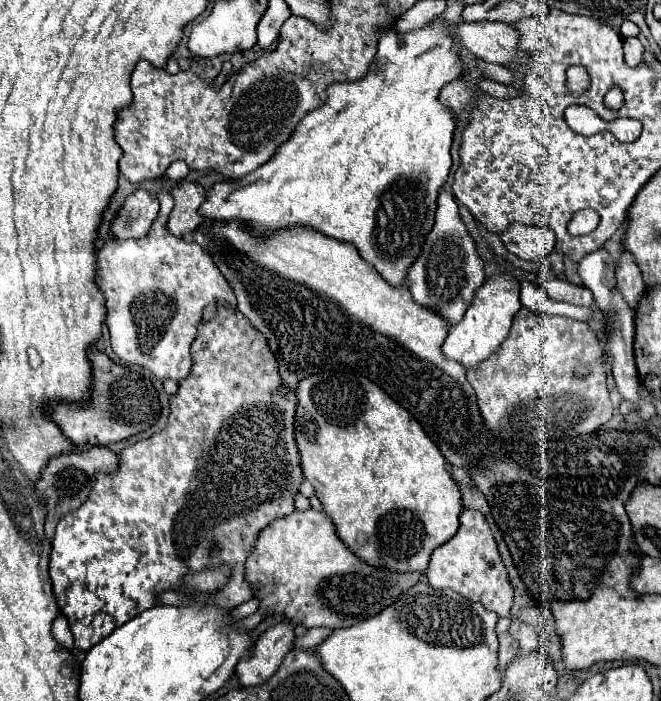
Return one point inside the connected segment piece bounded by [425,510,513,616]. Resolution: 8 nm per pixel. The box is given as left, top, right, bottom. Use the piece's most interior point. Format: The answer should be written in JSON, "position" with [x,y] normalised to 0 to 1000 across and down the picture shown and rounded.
{"position":[711,803]}

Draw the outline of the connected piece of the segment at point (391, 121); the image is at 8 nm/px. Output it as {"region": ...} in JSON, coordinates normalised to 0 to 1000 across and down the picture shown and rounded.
{"region":[[[658,26],[646,40],[616,49],[592,43],[576,49],[555,108],[537,117],[498,120],[492,126],[492,148],[458,165],[440,197],[416,217],[416,225],[392,237],[374,254],[340,257],[322,265],[319,280],[313,280],[304,294],[307,308],[325,314],[362,311],[389,334],[446,320],[470,322],[501,340],[534,345],[546,365],[561,374],[589,405],[610,405],[619,379],[637,359],[643,328],[649,334],[655,325],[661,280],[682,240],[679,214],[685,205],[688,163],[667,148],[664,131],[673,120],[703,106],[697,68],[688,63],[676,29]]]}

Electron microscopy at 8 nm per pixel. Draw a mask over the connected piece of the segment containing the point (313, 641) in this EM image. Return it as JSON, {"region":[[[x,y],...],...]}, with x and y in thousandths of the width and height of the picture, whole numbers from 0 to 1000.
{"region":[[[467,896],[455,910],[446,913],[446,924],[477,924],[483,922],[495,907],[501,907],[501,896]]]}

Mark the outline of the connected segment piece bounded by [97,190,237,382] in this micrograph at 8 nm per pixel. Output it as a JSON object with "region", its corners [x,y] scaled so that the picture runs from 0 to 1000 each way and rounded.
{"region":[[[244,271],[238,277],[244,288],[241,308],[234,311],[234,320],[216,340],[192,340],[192,342],[174,342],[165,340],[156,354],[150,357],[150,379],[147,379],[147,405],[159,419],[162,428],[162,468],[168,474],[168,494],[171,502],[198,519],[210,519],[222,528],[228,528],[241,542],[277,542],[289,531],[289,488],[298,476],[298,462],[307,451],[307,439],[313,434],[325,434],[328,428],[343,428],[349,437],[359,434],[356,419],[331,382],[322,377],[319,365],[298,348],[286,348],[259,331],[253,331],[253,314],[256,302],[262,297],[262,282],[256,271]]]}

